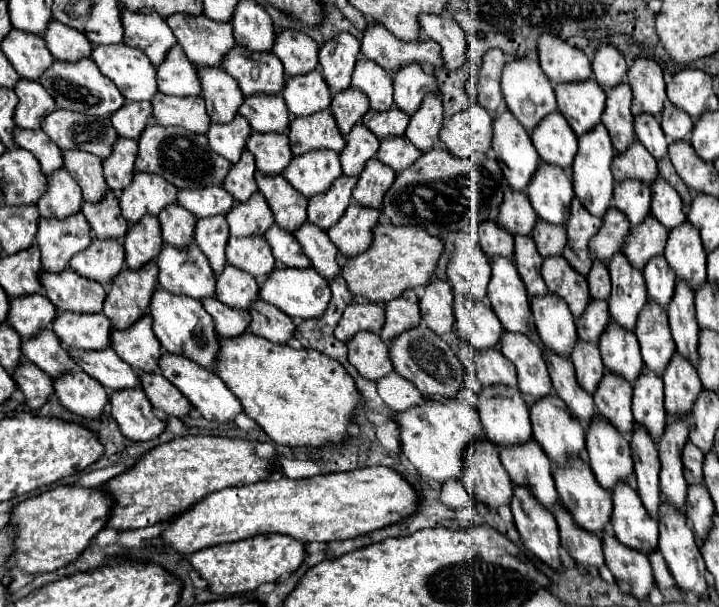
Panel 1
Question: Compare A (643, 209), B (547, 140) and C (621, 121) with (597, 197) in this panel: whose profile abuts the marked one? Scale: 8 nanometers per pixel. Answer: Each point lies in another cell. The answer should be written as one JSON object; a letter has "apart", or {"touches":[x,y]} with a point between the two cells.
{"A":{"touches":[612,194]},"B":{"touches":[575,156]},"C":{"touches":[610,137]}}

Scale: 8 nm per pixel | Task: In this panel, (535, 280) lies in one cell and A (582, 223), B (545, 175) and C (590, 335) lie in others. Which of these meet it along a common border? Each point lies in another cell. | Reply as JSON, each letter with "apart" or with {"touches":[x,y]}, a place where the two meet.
{"A":"apart","B":"apart","C":"apart"}

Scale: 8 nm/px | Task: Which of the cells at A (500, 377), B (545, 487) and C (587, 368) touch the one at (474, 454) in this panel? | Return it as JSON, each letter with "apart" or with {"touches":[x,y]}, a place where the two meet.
{"A":"apart","B":{"touches":[504,468]},"C":"apart"}

